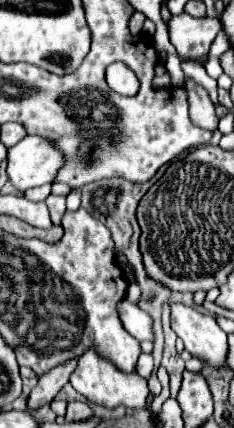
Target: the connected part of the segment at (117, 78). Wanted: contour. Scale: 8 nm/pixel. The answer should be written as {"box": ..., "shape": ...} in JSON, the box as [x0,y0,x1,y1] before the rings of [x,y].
{"box":[106,62,138,96],"shape":[[[114,62],[106,68],[106,80],[108,80],[108,86],[118,94],[132,96],[138,92],[138,78],[122,62]]]}

